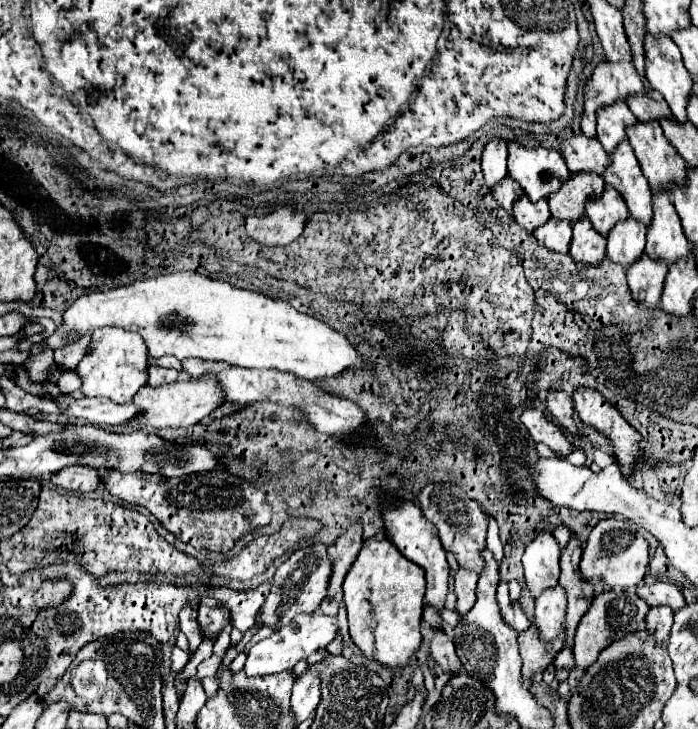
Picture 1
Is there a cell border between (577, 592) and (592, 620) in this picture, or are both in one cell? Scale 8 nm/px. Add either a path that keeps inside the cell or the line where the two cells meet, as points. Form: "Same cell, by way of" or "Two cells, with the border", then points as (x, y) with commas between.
Two cells, with the border (572, 648), (577, 625), (581, 617), (587, 613), (590, 602), (593, 601), (593, 597), (596, 595)

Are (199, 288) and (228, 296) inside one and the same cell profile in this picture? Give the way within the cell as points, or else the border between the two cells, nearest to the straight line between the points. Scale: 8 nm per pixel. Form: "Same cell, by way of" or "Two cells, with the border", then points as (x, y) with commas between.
Same cell, by way of (214, 289)

